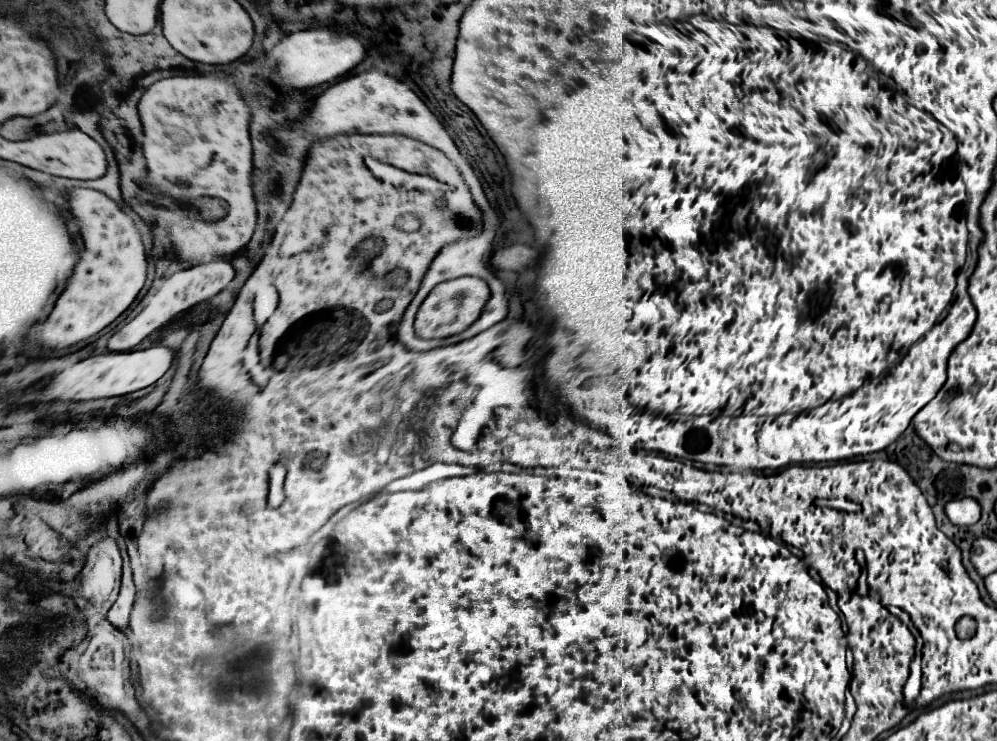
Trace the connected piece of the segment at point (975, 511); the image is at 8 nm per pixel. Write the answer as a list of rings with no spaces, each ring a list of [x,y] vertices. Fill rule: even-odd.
[[[972,498],[952,500],[944,506],[944,512],[956,526],[972,526],[980,520],[980,506]]]

